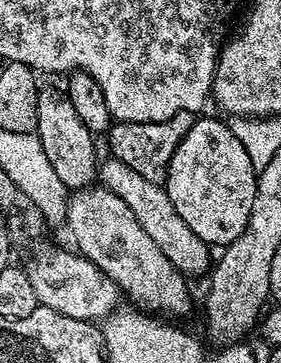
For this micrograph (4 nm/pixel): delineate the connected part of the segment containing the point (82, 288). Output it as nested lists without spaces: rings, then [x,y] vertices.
[[[41,248],[29,261],[24,261],[23,267],[27,278],[31,278],[31,288],[35,290],[38,305],[55,310],[59,314],[67,314],[67,318],[79,318],[90,322],[104,321],[105,317],[118,307],[117,299],[122,299],[123,296],[115,282],[111,282],[111,278],[107,278],[103,270],[99,270],[99,266],[95,266],[87,257],[73,250],[68,252],[65,248]]]

